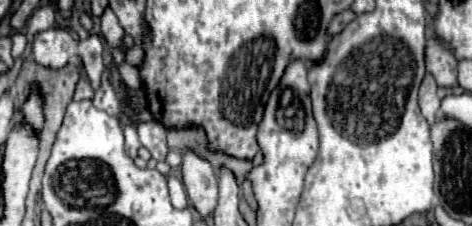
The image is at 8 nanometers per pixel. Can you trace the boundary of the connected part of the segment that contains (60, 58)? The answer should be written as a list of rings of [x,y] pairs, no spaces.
[[[49,28],[35,36],[33,54],[41,66],[61,68],[77,56],[77,40],[63,28]]]

